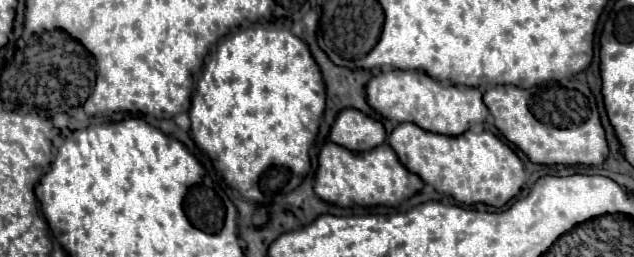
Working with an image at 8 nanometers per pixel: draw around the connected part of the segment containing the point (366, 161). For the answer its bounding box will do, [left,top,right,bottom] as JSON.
[315,142,423,206]

